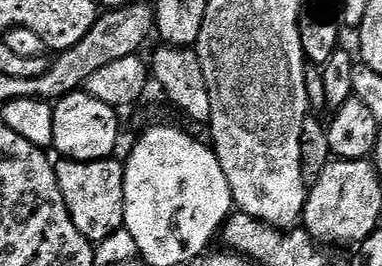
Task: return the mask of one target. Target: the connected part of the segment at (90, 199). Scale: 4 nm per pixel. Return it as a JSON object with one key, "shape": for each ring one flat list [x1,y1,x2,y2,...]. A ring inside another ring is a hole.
{"shape":[[112,157,82,163,76,159,60,158,55,163,57,185,61,189,61,197,65,197,69,217,73,225,77,225,77,233,81,233,81,237,85,237,93,245,124,230,125,173,124,164,117,160,118,158]]}

